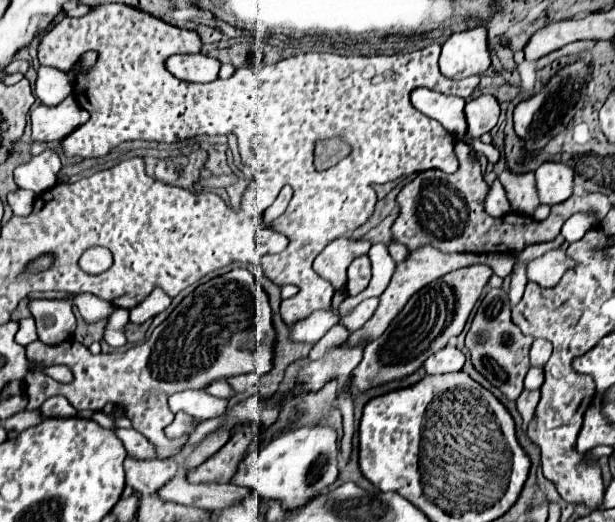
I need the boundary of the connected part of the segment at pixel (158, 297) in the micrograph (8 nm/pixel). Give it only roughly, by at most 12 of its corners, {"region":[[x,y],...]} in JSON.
{"region":[[159,287],[129,311],[129,321],[145,323],[165,311],[171,299]]}

